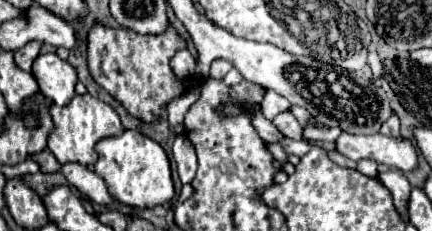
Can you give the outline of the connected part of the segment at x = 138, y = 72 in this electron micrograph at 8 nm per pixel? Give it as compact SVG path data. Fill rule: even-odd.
M94 24L88 32L88 68L96 84L114 96L128 114L142 122L156 122L162 114L162 108L170 100L188 94L192 88L204 82L196 76L180 80L172 72L170 58L182 48L186 48L186 40L178 36L172 24L168 24L168 28L156 36L142 36L126 28Z

